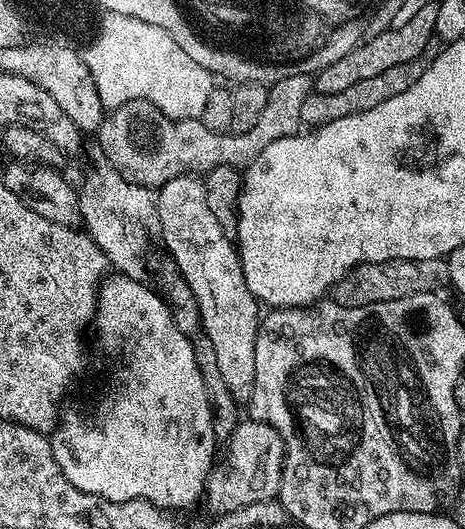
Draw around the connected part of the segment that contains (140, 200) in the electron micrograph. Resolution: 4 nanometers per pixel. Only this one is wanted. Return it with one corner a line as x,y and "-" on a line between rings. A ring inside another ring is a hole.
103,167
78,190
79,215
82,228
101,247
108,262
115,265
120,274
143,281
147,273
147,224
152,224
157,213
157,197
145,185
134,185
123,180
120,173
110,167

